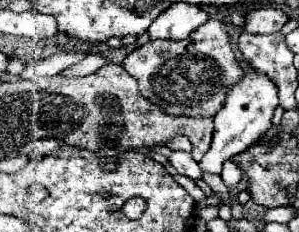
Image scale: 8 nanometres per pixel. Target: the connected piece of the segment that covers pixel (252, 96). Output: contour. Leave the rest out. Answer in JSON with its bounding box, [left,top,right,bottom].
[198,69,278,175]

